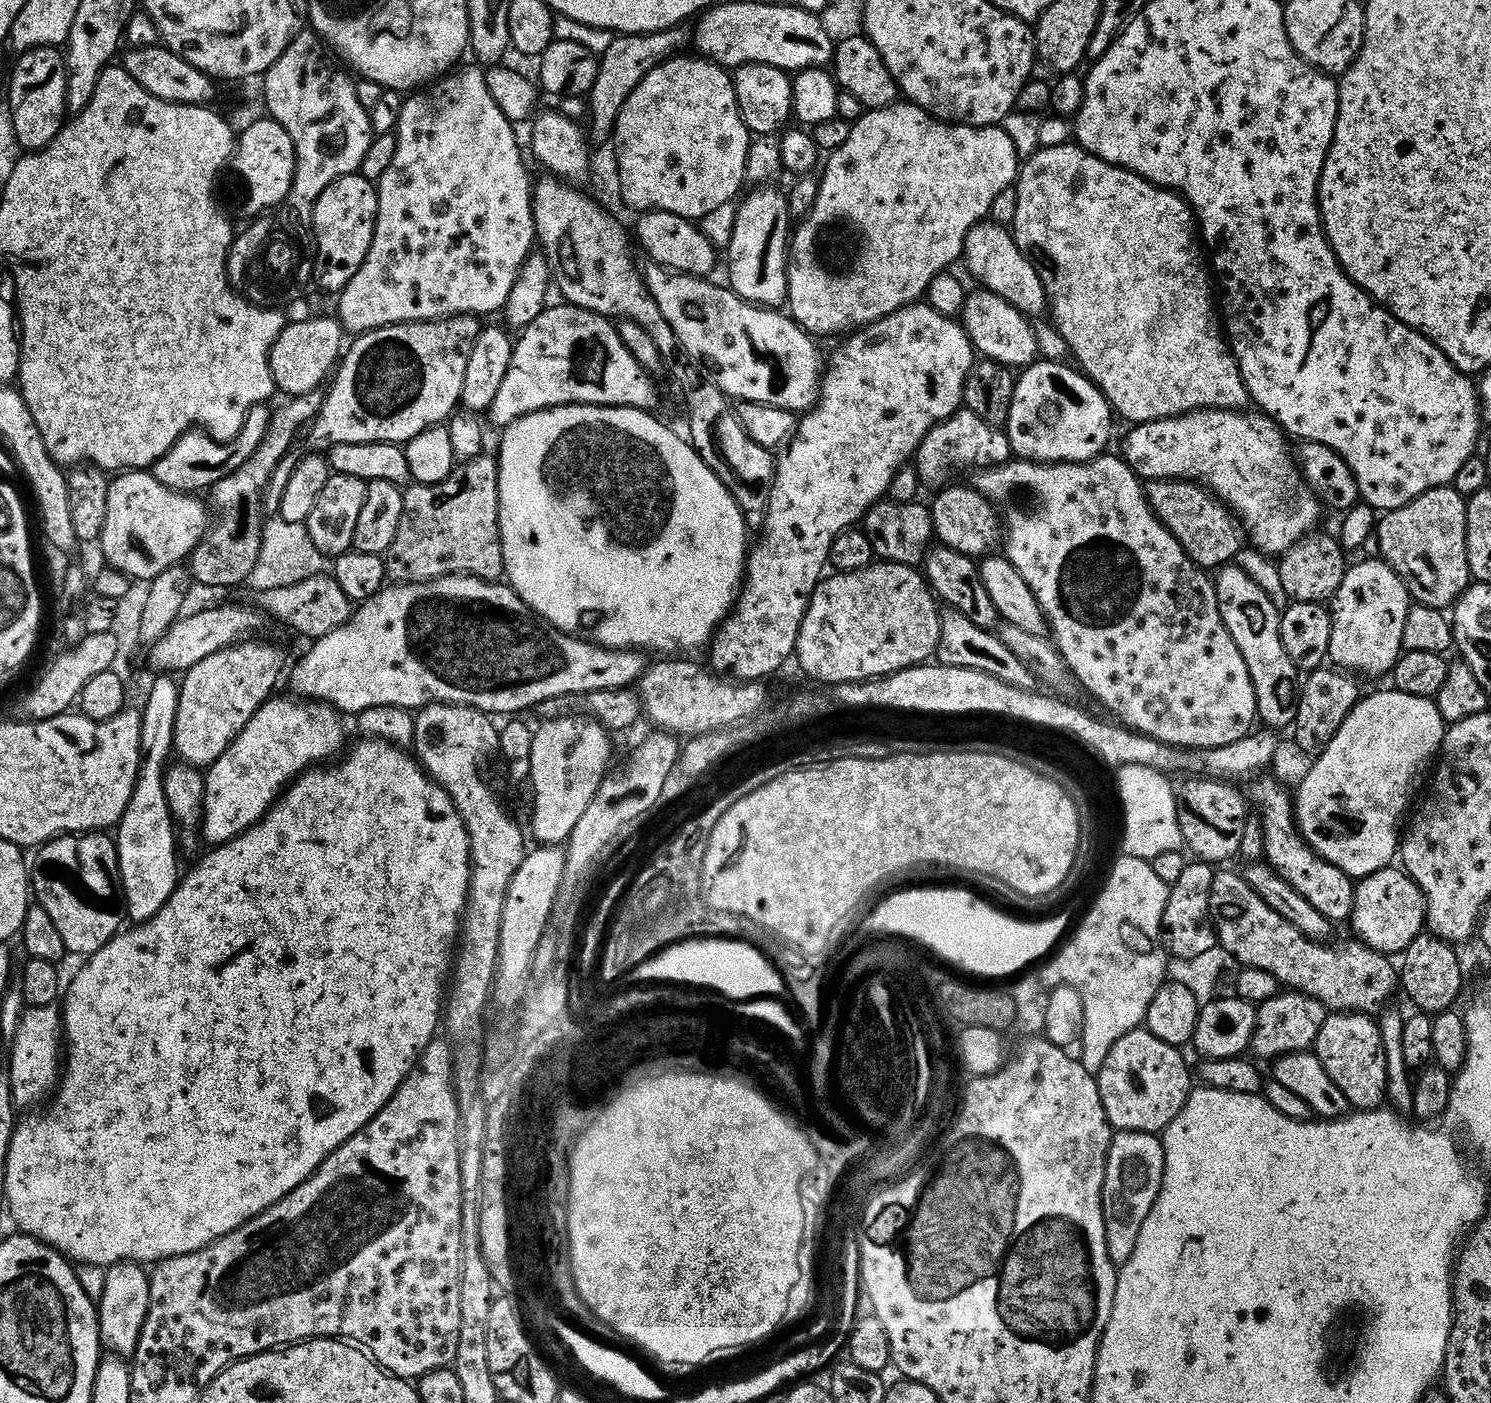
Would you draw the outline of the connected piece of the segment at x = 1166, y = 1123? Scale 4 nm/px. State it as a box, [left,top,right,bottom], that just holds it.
[1098,1030,1194,1134]

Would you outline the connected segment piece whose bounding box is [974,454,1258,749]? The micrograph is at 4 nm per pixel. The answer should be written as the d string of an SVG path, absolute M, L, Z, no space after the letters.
M1105 454L1086 464L1009 462L999 468L981 471L974 484L979 491L993 497L1008 496L1011 492L1024 496L1024 513L1012 520L1013 526L1016 527L1016 538L1012 544L1010 559L1022 574L1022 578L1026 578L1026 582L1034 590L1051 628L1053 626L1060 635L1058 644L1066 663L1098 699L1109 709L1117 708L1129 720L1127 723L1133 729L1178 749L1226 747L1251 737L1258 707L1256 687L1246 666L1246 656L1242 654L1242 650L1238 650L1238 642L1234 642L1224 621L1224 610L1220 602L1220 593L1216 590L1215 579L1199 564L1194 563L1179 538L1162 521L1156 519L1156 514L1146 499L1145 485L1136 469L1131 468L1127 460L1116 456Z

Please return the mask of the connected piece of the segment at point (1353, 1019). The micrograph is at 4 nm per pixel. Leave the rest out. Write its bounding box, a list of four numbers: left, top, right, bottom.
[1314,1014,1389,1110]

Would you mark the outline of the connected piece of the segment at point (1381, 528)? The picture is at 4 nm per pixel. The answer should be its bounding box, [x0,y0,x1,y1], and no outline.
[1374,486,1473,609]

